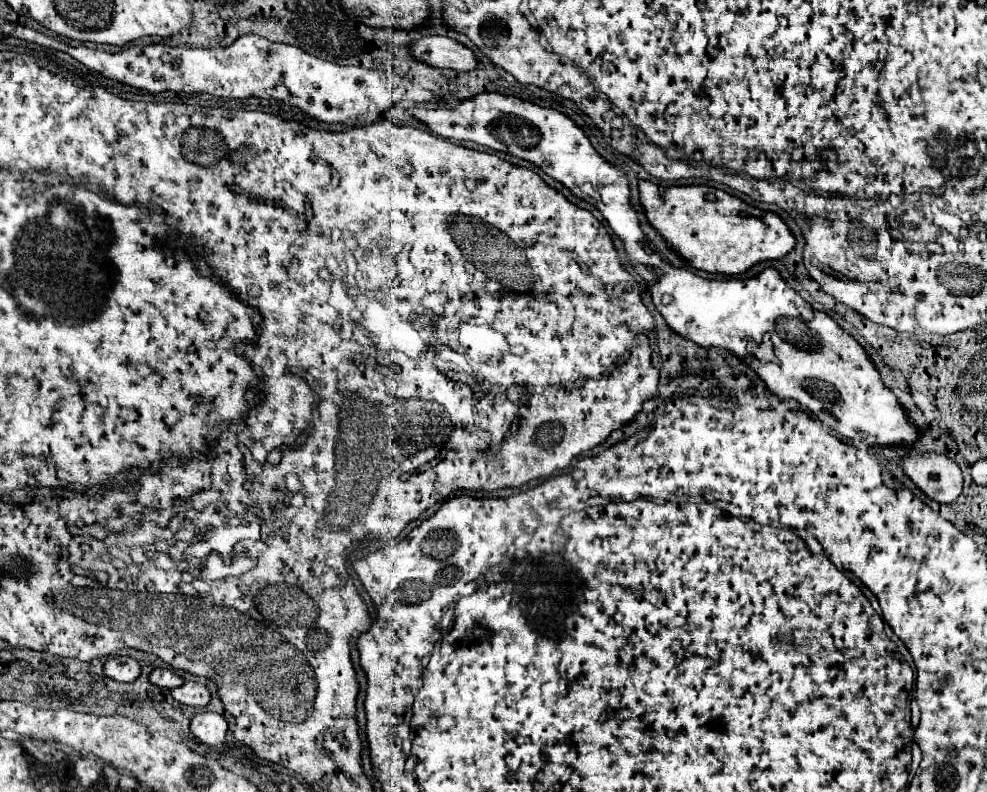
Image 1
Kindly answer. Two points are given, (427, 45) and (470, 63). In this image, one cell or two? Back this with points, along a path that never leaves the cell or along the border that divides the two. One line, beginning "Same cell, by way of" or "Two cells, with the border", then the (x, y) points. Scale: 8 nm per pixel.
Same cell, by way of (449, 53)

